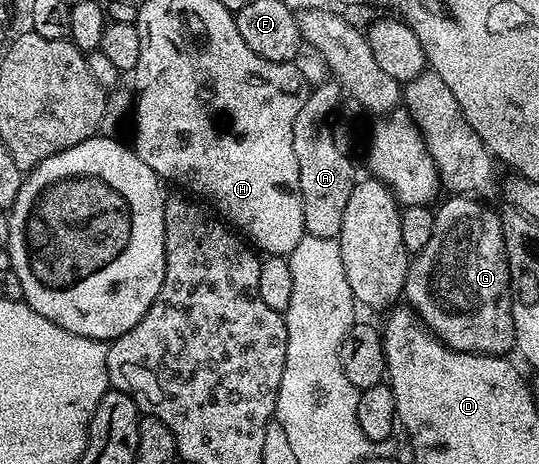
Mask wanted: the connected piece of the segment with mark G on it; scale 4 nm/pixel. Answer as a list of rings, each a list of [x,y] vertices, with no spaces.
[[[451,195],[446,199],[450,200],[443,199],[437,205],[428,246],[410,261],[405,303],[449,348],[458,352],[483,352],[486,356],[506,356],[515,351],[516,330],[501,215],[486,205],[489,203],[473,195]]]

